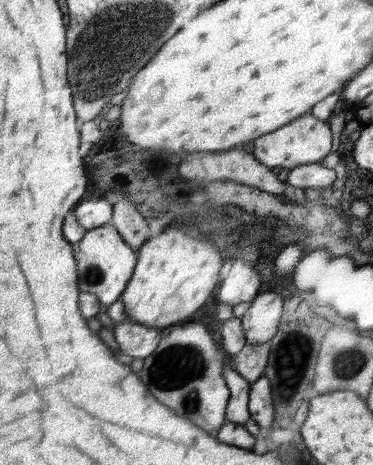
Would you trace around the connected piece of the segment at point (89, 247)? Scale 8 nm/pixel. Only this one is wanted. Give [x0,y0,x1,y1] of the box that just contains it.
[75,224,137,307]

